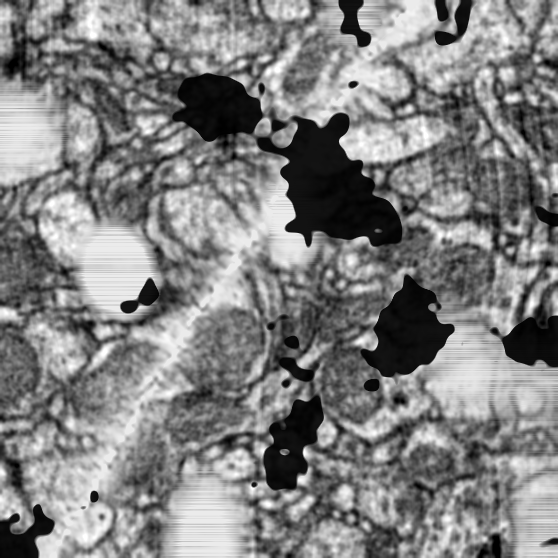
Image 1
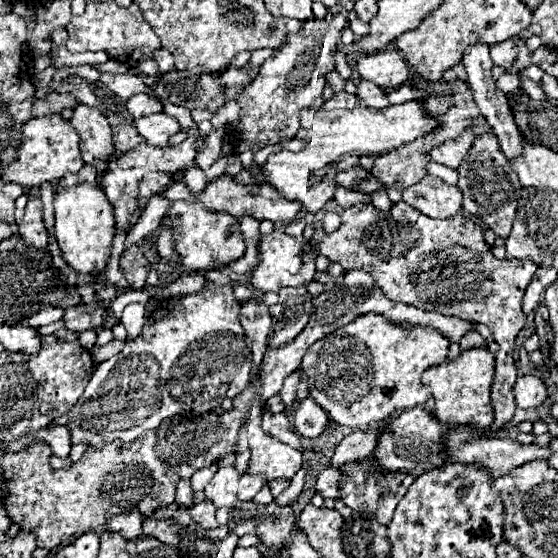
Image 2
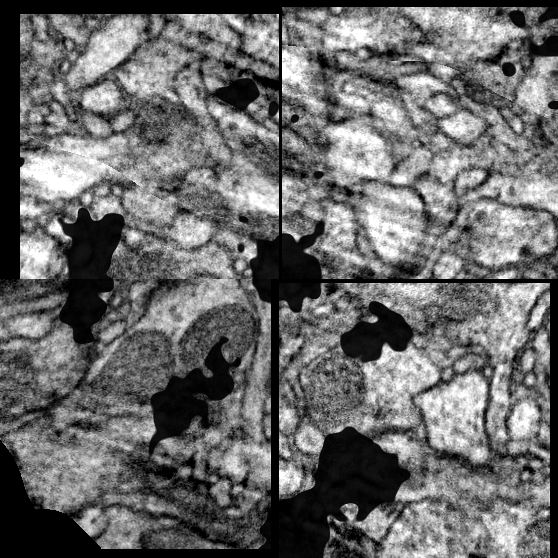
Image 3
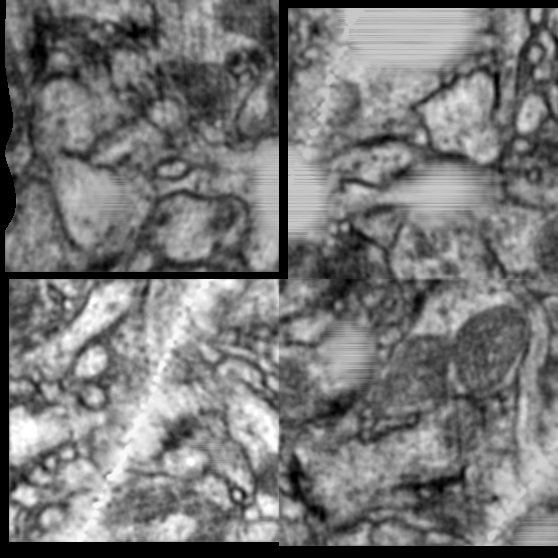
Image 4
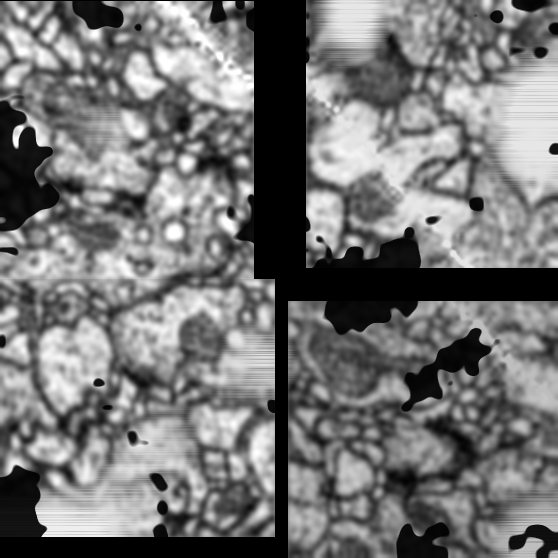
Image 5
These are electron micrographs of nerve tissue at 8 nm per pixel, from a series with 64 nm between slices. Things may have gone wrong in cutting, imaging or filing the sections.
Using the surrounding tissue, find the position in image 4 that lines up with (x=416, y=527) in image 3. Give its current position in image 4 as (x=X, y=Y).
(x=424, y=231)

